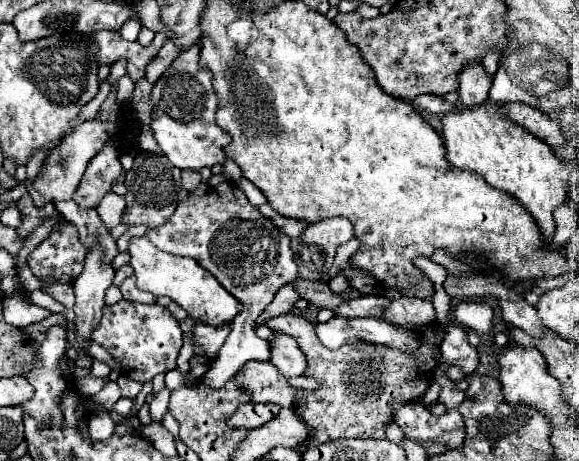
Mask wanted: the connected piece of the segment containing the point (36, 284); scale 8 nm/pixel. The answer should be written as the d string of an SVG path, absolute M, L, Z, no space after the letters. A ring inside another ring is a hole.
M24 264L23 266L17 267L16 270L18 270L18 282L26 288L29 292L32 292L34 290L40 289L41 282L38 280L31 272L31 270L28 268L27 264Z

